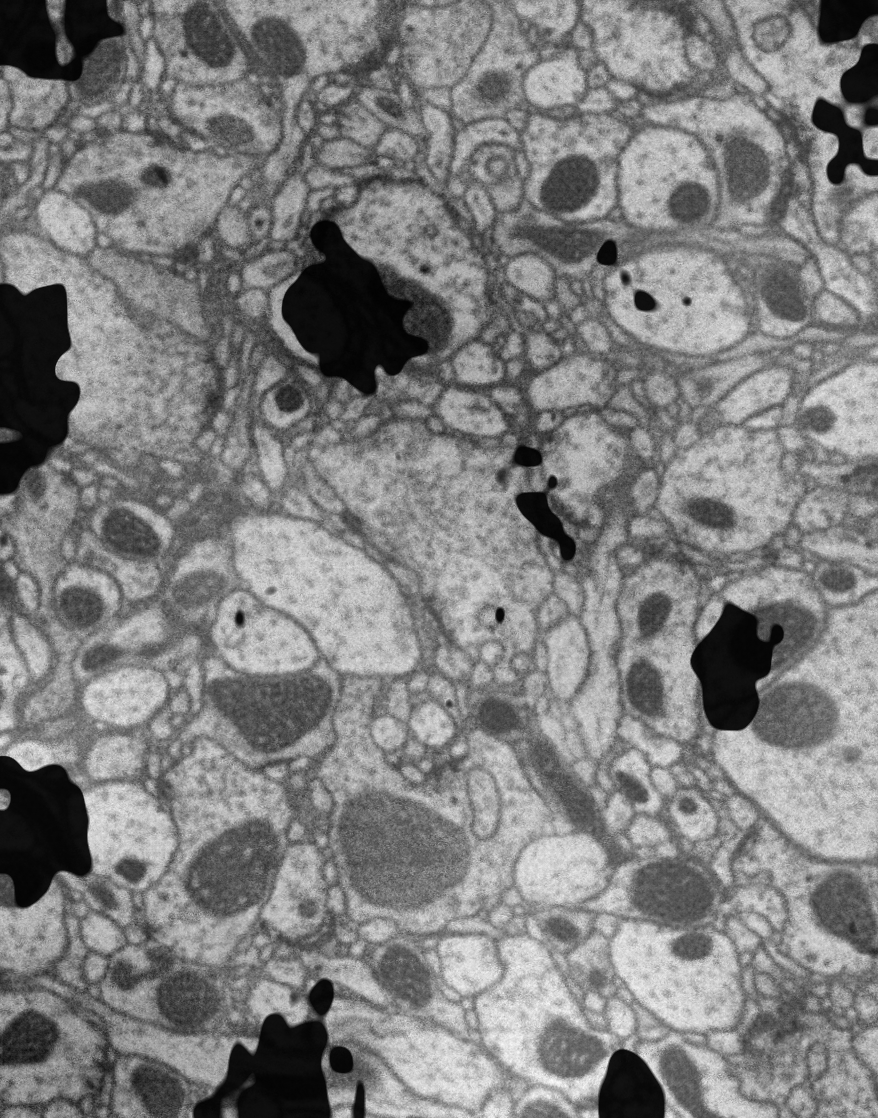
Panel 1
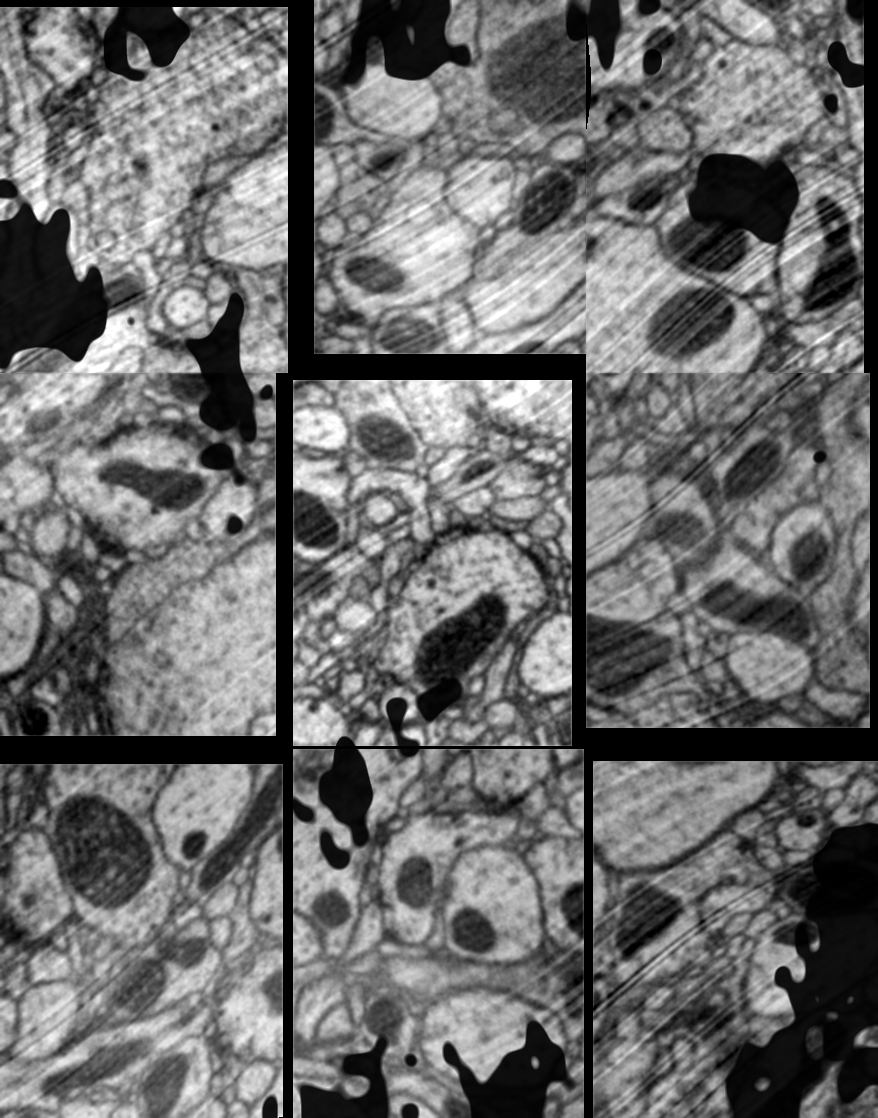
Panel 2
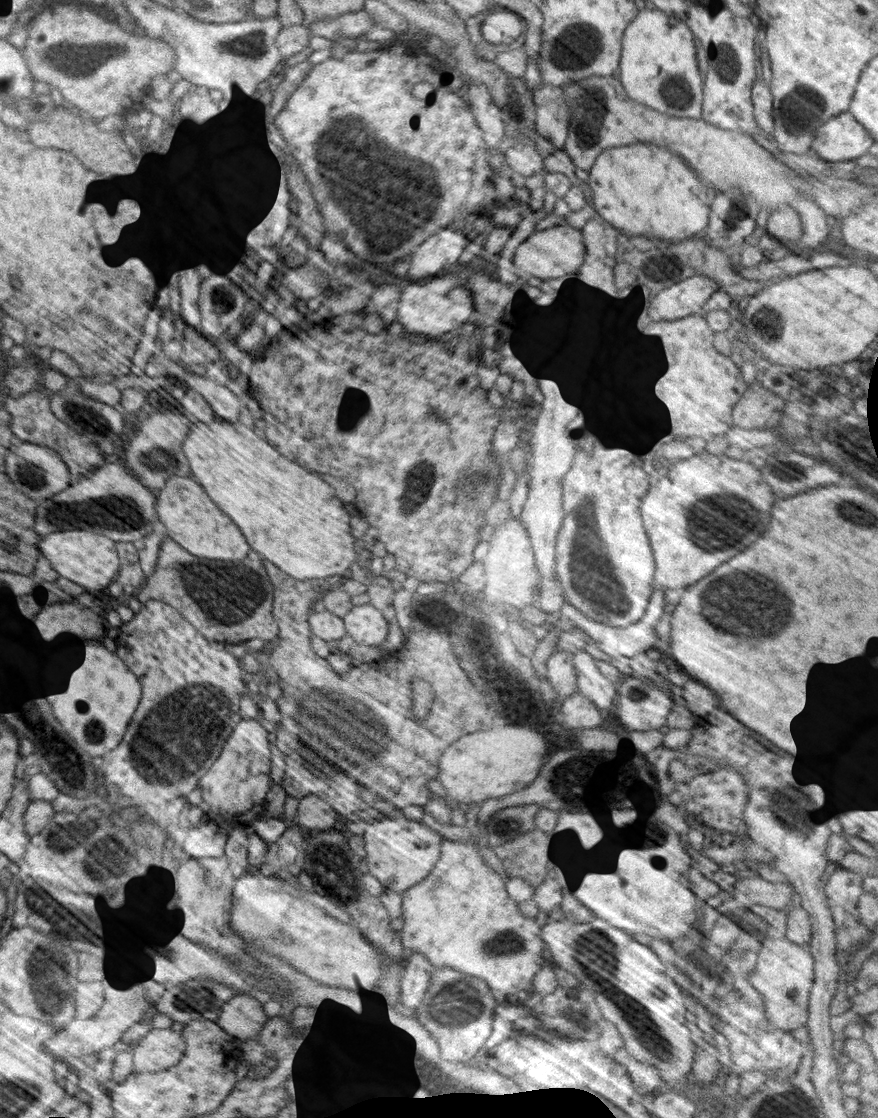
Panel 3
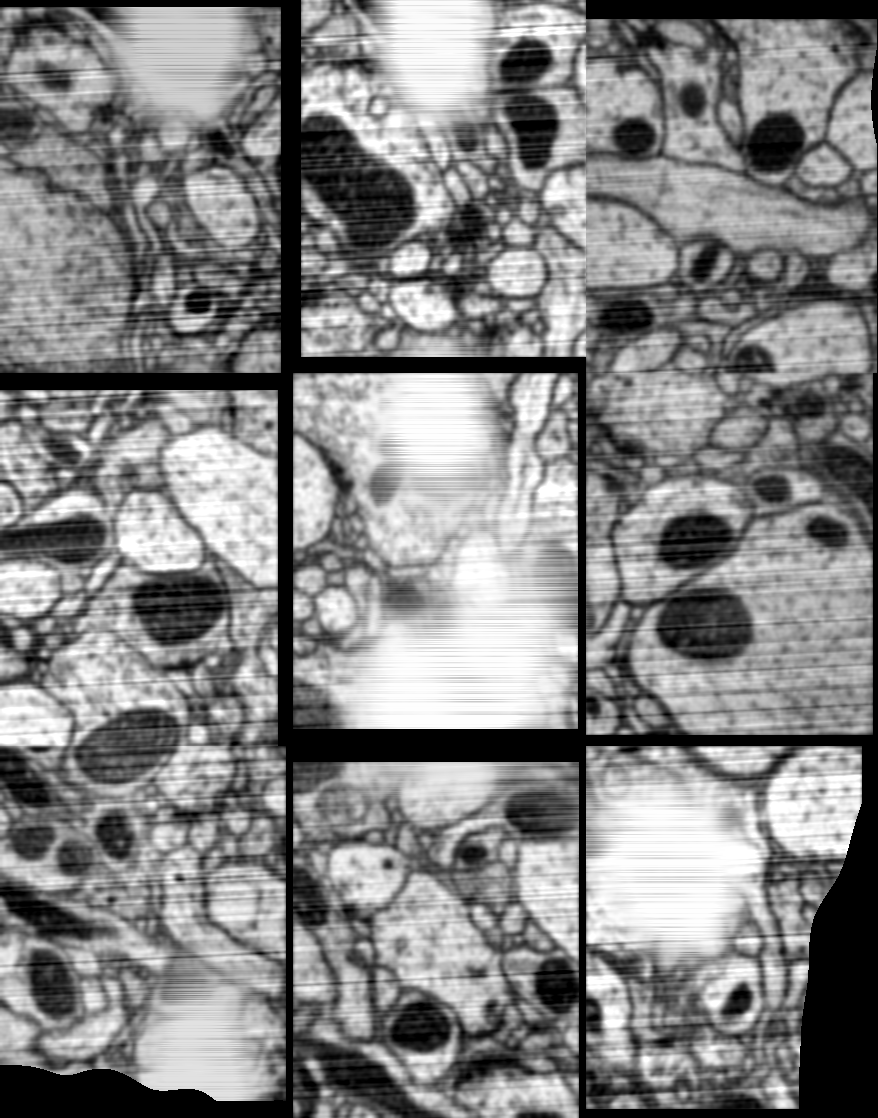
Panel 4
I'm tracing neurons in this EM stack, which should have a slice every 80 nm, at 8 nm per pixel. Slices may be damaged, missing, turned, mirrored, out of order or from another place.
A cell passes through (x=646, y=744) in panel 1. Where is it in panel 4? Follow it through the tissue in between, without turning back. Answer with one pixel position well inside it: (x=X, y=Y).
(x=597, y=653)

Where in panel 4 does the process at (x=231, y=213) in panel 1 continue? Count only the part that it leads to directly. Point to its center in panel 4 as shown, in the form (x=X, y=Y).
(x=174, y=134)

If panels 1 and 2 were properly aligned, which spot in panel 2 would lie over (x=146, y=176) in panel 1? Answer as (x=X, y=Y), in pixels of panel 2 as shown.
(x=137, y=469)

